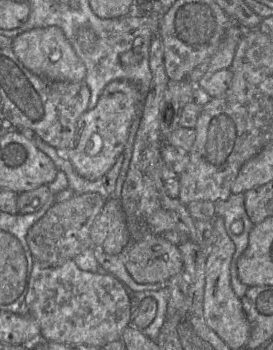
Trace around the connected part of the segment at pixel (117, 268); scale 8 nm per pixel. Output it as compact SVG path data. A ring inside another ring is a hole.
M133 240L124 247L117 255L108 255L101 248L94 248L94 257L99 265L108 273L121 281L124 285L134 292L142 291L158 291L166 286L166 283L155 284L138 284L136 283L126 270L125 264L128 258L129 251L133 245Z

